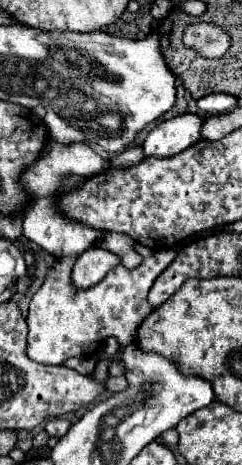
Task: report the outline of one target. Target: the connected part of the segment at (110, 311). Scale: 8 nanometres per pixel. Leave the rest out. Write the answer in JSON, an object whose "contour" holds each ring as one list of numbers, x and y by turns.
{"contour":[[177,250,155,252,133,270,115,266,99,284,91,286,89,290,79,290,71,282,75,256,57,258,53,268,49,268,43,286,35,292,29,304,29,358,43,364,63,364,67,358,93,354,97,346,111,336,121,344,131,344,135,340,139,324,153,310,147,302,147,292,153,286,155,278,173,262,175,254]]}

